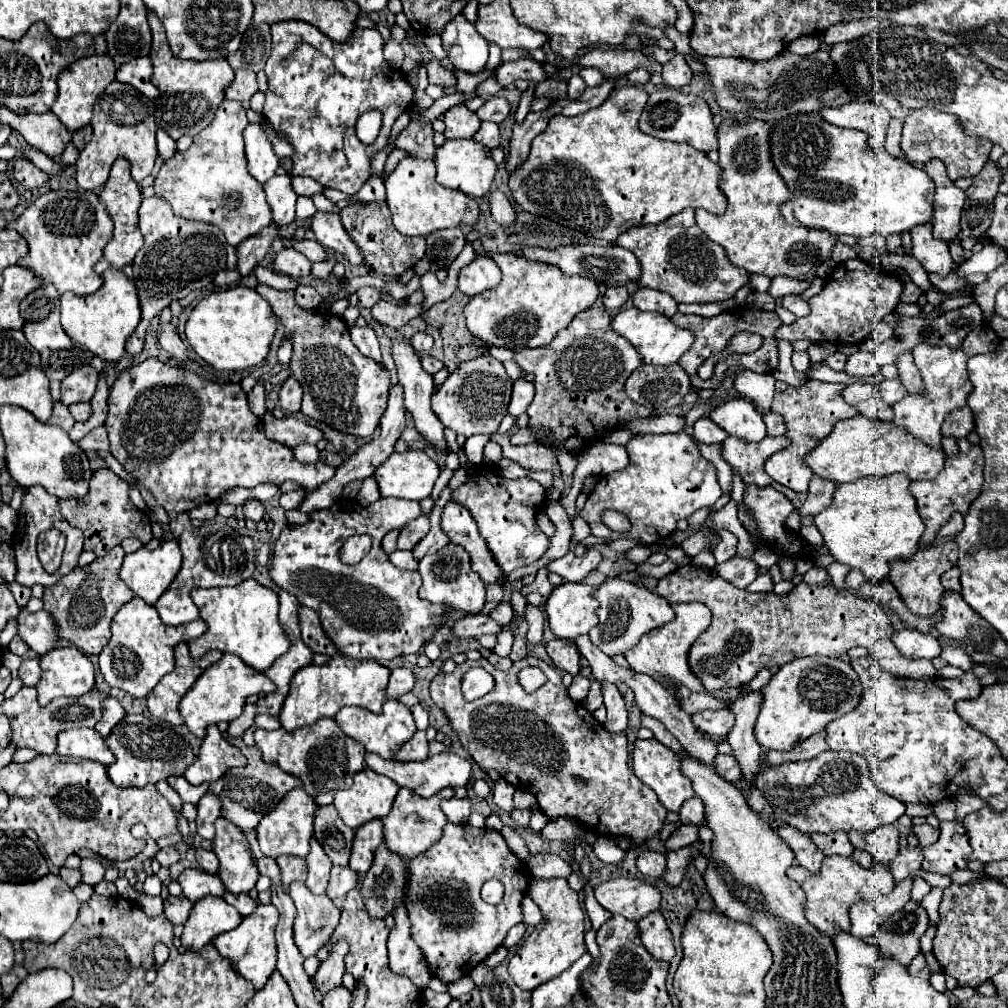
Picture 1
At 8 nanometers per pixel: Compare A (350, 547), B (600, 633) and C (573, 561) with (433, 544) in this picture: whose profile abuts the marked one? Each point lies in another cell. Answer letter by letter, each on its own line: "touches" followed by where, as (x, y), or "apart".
A: apart
B: apart
C: apart

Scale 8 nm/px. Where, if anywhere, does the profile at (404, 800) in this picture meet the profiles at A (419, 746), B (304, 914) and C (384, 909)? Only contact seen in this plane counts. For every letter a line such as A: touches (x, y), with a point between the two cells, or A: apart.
A: apart
B: apart
C: touches (394, 852)

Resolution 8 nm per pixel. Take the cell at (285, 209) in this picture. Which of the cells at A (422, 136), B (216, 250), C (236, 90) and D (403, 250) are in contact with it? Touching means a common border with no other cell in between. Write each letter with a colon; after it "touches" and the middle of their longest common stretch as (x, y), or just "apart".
A: apart
B: apart
C: apart
D: apart

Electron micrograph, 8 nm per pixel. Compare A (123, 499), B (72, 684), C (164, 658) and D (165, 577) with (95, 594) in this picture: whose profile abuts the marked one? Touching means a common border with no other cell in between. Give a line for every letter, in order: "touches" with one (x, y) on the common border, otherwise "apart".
A: touches (109, 551)
B: touches (79, 649)
C: touches (111, 623)
D: touches (121, 579)

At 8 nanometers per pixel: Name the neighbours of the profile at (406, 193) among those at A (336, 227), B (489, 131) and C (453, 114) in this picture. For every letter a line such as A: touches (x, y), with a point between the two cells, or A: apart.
A: apart
B: apart
C: apart

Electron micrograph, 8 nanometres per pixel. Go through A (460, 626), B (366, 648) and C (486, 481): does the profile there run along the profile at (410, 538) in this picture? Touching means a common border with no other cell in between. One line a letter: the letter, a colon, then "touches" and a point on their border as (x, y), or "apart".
A: apart
B: touches (410, 521)
C: apart

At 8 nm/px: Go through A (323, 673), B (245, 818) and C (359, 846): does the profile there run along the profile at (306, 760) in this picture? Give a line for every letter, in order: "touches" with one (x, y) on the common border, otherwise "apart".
A: touches (306, 726)
B: touches (278, 766)
C: apart

